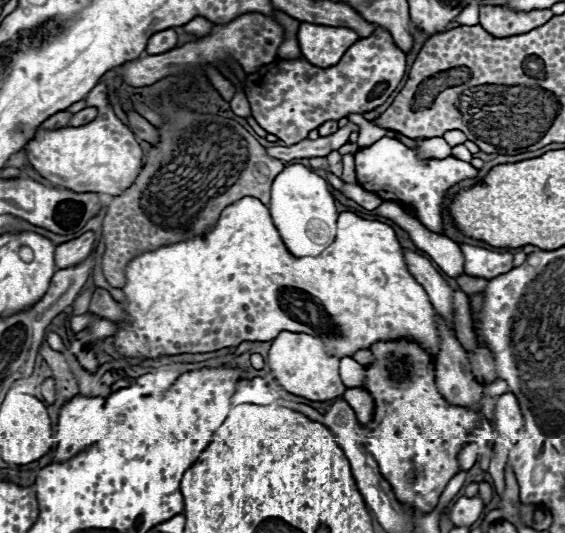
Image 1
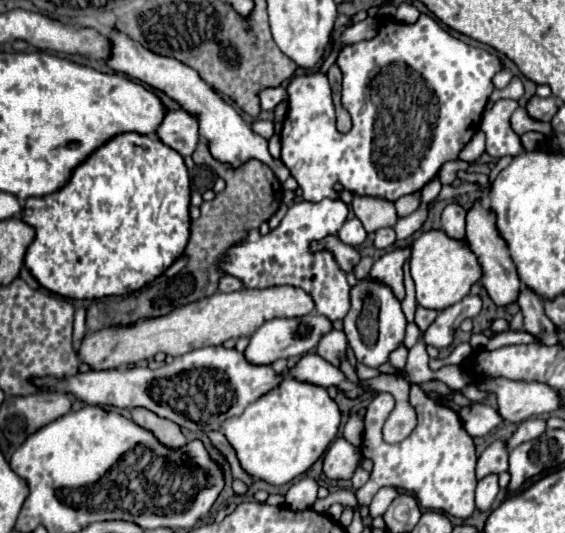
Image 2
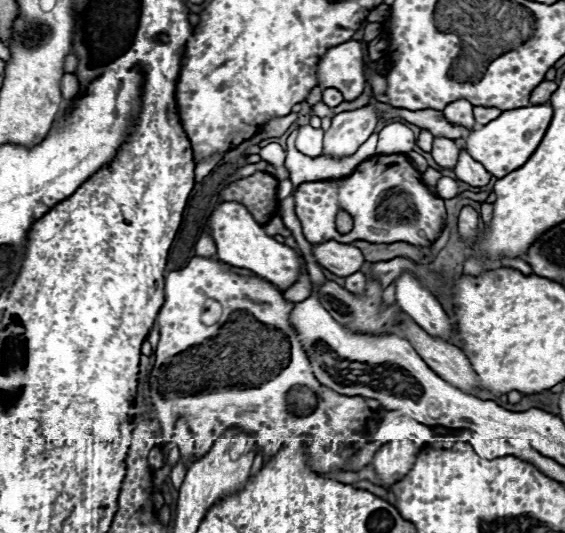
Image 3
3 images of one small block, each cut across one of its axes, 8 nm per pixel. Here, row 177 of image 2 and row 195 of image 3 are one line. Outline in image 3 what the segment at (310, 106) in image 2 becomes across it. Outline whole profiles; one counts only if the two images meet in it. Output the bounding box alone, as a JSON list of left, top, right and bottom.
[294,154,446,246]

